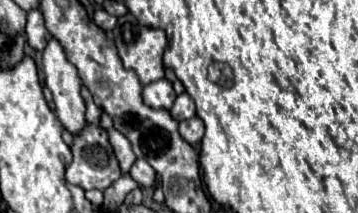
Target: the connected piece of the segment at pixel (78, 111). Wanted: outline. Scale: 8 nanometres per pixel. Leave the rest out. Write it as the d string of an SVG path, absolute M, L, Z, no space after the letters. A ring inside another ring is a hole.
M51 39L43 51L45 85L53 93L55 111L61 125L71 133L81 133L87 127L85 101L81 97L81 81L77 69L67 61L59 41Z

